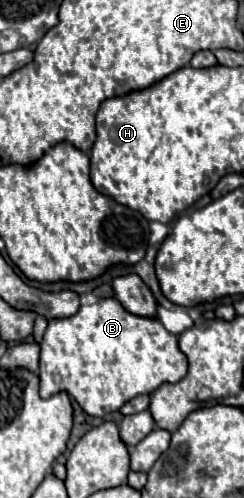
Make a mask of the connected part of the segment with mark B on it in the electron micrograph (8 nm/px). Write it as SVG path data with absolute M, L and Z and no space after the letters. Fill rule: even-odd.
M115 298L99 300L91 306L81 306L77 314L69 318L49 320L47 332L41 342L39 356L39 394L49 398L57 392L67 392L89 416L103 418L109 412L119 410L131 398L155 392L165 382L179 382L187 374L187 358L177 346L177 336L169 334L159 320L141 318L129 314Z

